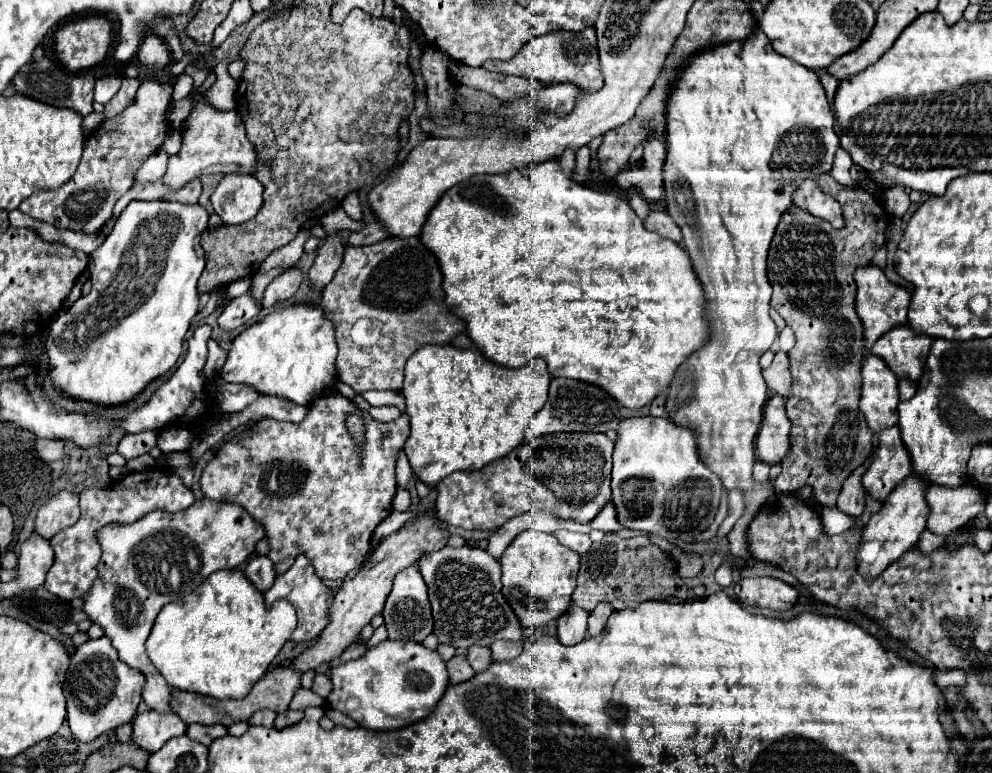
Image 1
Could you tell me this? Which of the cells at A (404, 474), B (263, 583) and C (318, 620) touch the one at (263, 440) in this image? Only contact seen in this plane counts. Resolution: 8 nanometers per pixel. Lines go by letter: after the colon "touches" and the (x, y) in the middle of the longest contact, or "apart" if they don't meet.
A: touches (394, 468)
B: touches (272, 565)
C: touches (308, 560)

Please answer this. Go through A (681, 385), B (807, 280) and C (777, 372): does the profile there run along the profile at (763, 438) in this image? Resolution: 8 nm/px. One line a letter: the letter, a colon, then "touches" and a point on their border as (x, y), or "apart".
A: touches (759, 427)
B: touches (790, 431)
C: touches (778, 394)

